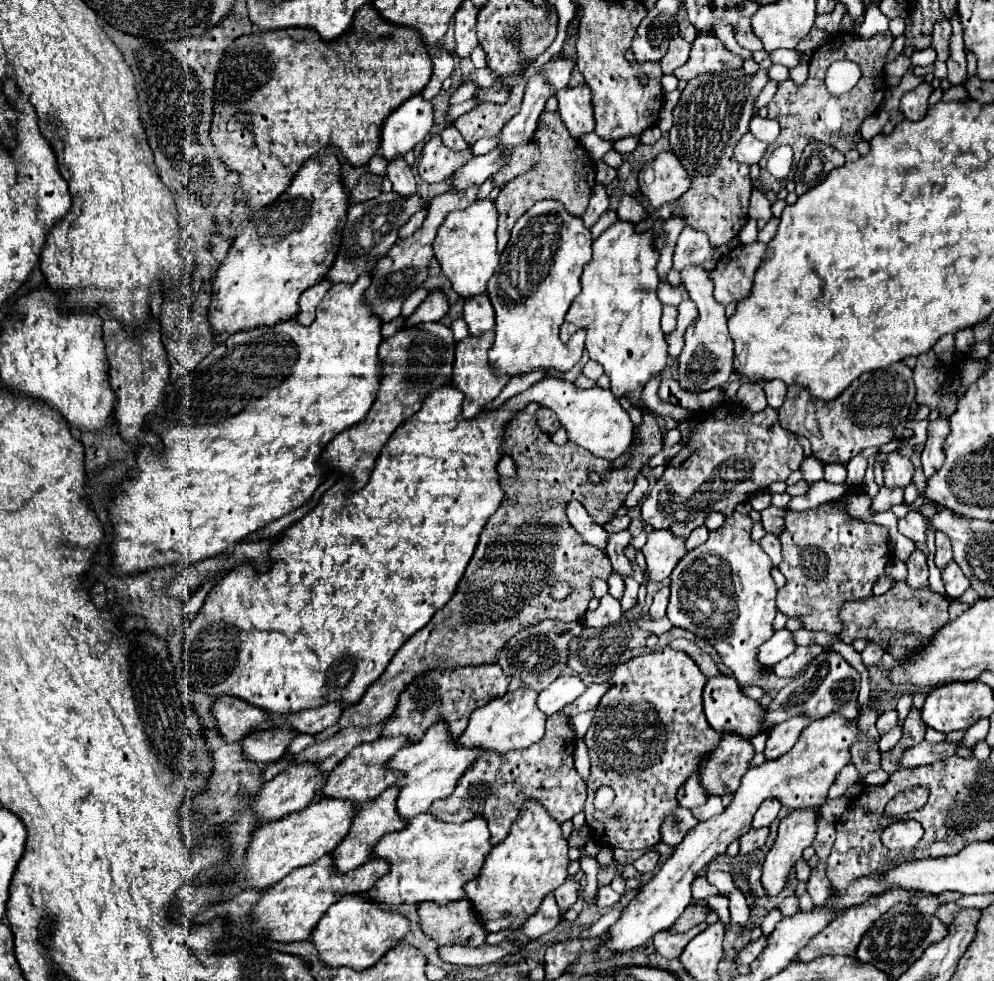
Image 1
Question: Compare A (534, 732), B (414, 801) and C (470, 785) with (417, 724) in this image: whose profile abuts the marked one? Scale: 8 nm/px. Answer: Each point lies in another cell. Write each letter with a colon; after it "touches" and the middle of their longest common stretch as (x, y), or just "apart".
A: touches (475, 709)
B: touches (430, 727)
C: apart

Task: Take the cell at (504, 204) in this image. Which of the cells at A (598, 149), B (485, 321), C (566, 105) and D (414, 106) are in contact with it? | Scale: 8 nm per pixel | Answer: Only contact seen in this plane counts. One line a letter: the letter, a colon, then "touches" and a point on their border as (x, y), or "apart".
A: touches (587, 151)
B: apart
C: touches (566, 129)
D: apart

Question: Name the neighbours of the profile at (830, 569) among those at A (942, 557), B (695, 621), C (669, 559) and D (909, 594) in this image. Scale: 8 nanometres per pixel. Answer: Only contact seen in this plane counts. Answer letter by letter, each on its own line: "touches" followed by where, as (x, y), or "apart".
A: apart
B: touches (774, 600)
C: apart
D: touches (840, 607)

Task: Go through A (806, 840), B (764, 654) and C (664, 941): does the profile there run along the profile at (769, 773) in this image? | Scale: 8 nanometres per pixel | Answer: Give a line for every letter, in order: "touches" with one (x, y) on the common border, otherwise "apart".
A: touches (805, 806)
B: apart
C: touches (659, 932)

